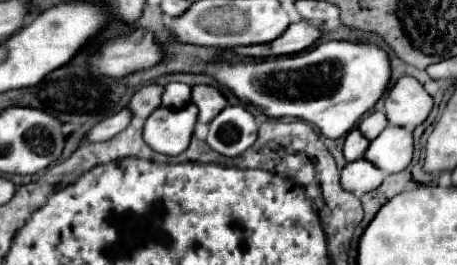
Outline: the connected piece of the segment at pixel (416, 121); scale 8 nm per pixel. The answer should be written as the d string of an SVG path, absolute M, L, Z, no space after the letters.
M402 77L386 95L386 115L392 125L416 129L424 123L434 107L432 97L414 77Z

